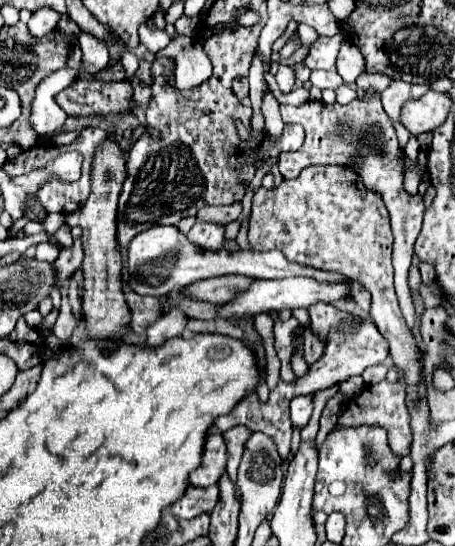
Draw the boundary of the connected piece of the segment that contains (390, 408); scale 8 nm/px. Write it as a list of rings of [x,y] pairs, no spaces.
[[[378,382],[378,384],[370,384],[362,390],[362,394],[358,394],[348,408],[342,412],[342,416],[338,418],[338,426],[362,426],[362,424],[380,424],[386,426],[388,430],[388,442],[392,446],[392,450],[398,456],[408,456],[410,454],[410,444],[412,444],[412,428],[410,428],[410,412],[404,404],[404,386],[400,382]]]

